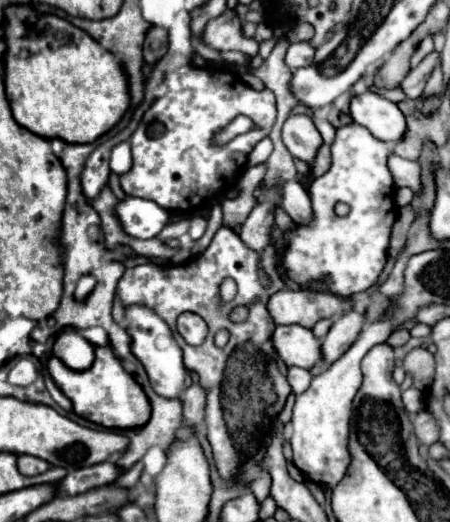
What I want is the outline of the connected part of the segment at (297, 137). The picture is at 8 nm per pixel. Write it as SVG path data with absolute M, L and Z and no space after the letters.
M290 115L282 129L282 139L288 151L296 157L306 161L310 167L314 165L316 153L322 145L322 135L306 115Z

